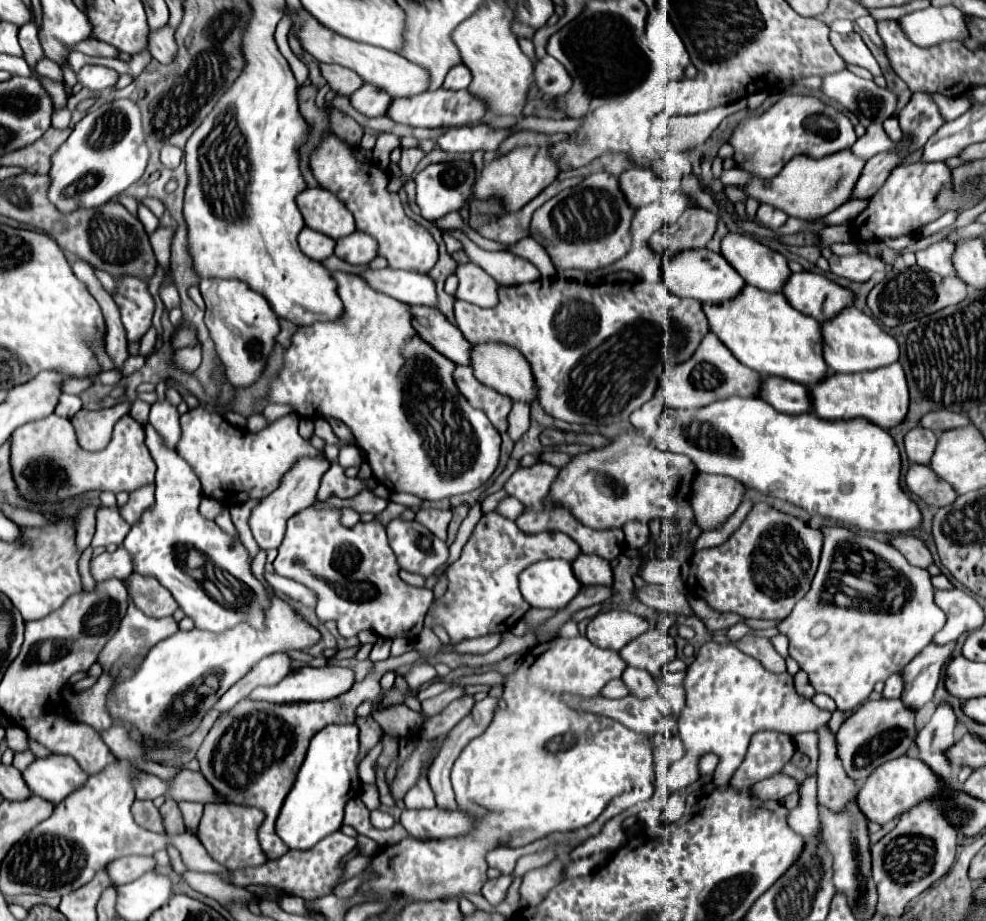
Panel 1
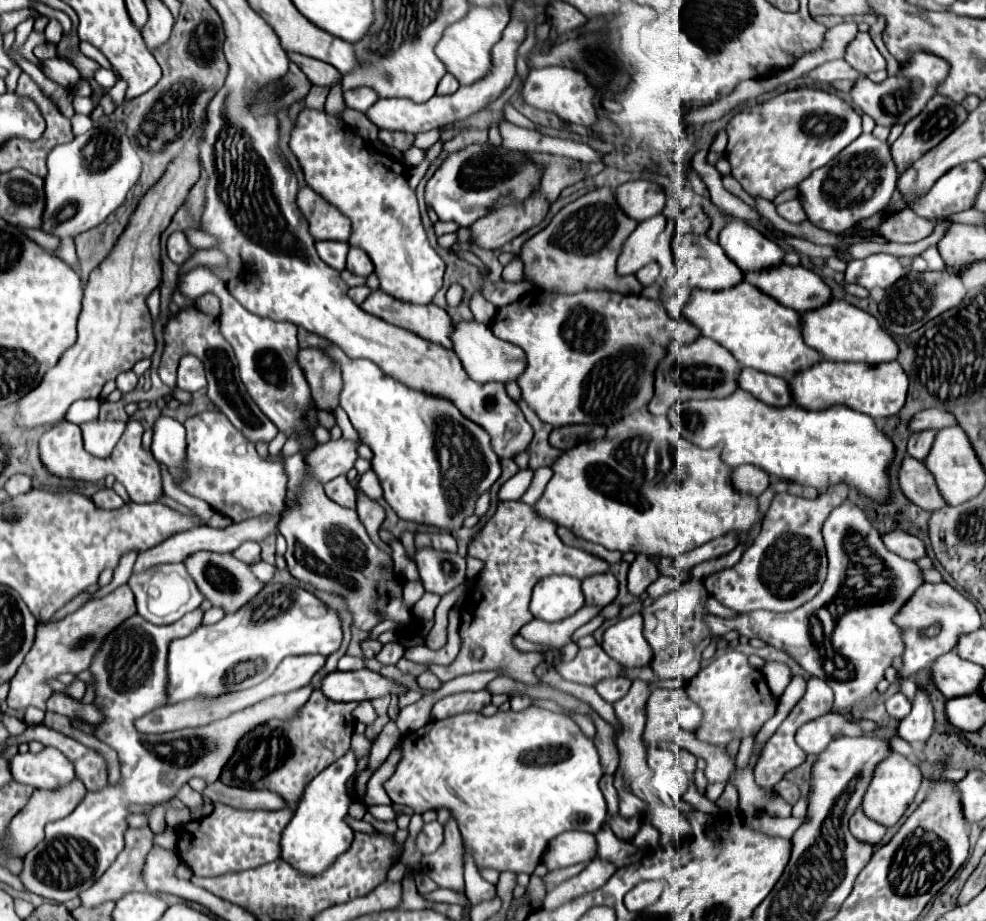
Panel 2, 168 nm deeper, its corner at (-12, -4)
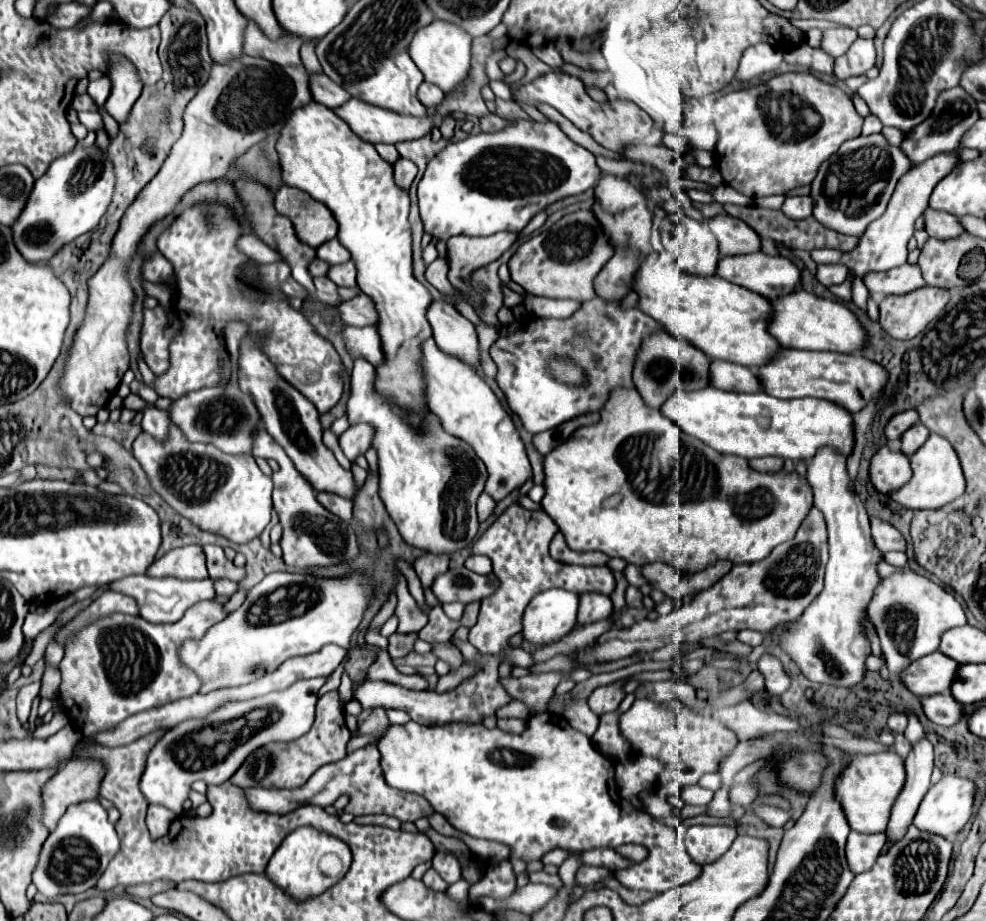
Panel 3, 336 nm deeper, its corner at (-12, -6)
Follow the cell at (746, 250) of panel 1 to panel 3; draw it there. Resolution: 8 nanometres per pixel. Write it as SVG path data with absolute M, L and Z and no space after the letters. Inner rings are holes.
M714 216L710 220L710 230L718 238L722 256L740 256L762 250L762 238L748 228L742 220L732 216Z

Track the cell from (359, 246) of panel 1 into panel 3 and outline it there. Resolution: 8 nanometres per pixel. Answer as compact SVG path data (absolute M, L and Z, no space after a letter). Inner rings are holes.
M348 260L340 266L332 266L330 280L336 282L338 286L356 286L356 264Z

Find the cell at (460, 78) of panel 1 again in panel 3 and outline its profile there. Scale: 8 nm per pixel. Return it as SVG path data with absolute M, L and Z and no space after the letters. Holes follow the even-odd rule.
M424 82L418 90L418 98L424 106L432 106L432 104L440 104L444 100L444 92L440 88L436 88L436 84Z

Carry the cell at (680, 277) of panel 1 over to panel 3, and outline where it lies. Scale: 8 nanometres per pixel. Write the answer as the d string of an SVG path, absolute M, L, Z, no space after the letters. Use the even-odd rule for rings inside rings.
M676 212L676 214L670 214L662 222L660 236L662 236L664 248L674 256L674 260L682 272L696 274L696 276L714 276L716 274L716 264L720 262L720 250L718 250L716 238L702 222L698 222L692 216L686 216L684 212Z

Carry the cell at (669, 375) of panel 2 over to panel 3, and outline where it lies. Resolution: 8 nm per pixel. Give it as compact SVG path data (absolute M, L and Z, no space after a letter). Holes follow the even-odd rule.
M660 330L652 334L648 340L644 340L638 352L632 376L634 376L634 384L642 400L650 408L658 410L668 400L668 396L672 396L672 392L676 390L694 392L694 390L708 388L710 386L710 364L712 360L702 350L698 350L694 344L684 342L668 334L666 330Z

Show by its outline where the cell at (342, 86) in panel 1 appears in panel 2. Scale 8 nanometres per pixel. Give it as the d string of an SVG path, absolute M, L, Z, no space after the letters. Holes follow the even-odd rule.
M288 52L288 60L298 64L298 68L306 74L306 78L312 84L330 86L332 82L342 80L342 74L334 66L328 66L326 62L320 62L316 58L308 58L308 56L300 56L300 54L294 54L294 52Z

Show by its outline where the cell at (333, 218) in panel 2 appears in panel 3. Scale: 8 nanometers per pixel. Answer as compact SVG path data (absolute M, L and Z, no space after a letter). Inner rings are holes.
M282 186L276 192L276 210L292 220L296 236L312 248L338 236L338 222L332 212L304 190Z

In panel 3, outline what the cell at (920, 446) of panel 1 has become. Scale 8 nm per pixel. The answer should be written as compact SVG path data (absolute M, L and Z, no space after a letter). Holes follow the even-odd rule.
M924 424L912 426L908 432L902 434L902 452L906 456L912 456L928 440L928 436L930 436L930 432L928 432L928 428L924 428Z

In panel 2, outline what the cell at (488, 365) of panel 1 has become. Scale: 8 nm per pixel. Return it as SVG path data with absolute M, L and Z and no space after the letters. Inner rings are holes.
M464 320L452 324L452 350L460 358L462 368L476 382L508 382L516 380L524 372L524 352L510 342L496 338L490 326L480 324L476 320Z

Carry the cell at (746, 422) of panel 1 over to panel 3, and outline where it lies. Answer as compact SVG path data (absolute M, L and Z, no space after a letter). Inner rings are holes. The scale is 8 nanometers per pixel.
M710 386L698 392L674 392L660 410L676 422L684 434L702 440L720 454L736 454L748 460L778 456L784 460L810 462L812 456L826 446L846 458L854 450L854 418L830 400L780 400L766 392L736 394ZM764 416L770 420L766 430Z

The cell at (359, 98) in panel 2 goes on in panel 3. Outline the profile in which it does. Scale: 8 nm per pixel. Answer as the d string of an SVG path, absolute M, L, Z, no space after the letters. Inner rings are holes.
M310 74L310 90L312 90L312 96L318 104L324 104L332 110L342 106L344 102L348 102L352 98L350 92L340 88L340 84L334 84L324 74Z

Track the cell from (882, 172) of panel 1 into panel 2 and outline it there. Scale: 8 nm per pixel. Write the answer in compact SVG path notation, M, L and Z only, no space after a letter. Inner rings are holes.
M936 94L928 104L926 108L916 116L912 118L906 126L904 126L904 132L900 134L900 138L890 146L892 150L892 158L898 166L898 174L902 174L908 166L914 164L914 160L922 158L928 150L932 150L934 146L938 146L952 130L956 130L964 120L968 118L968 112L964 110L962 104L958 104L958 116L956 116L956 102L950 100L948 96L942 96L942 94Z

